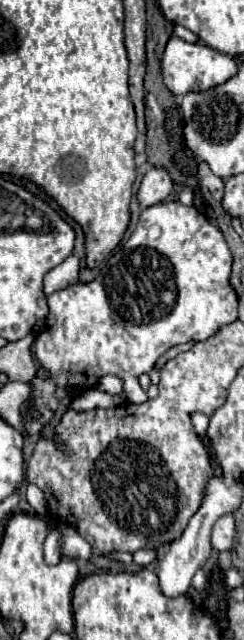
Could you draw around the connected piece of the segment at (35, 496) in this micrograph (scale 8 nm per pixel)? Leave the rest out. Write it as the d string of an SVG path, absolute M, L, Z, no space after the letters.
M29 484L29 488L27 488L27 500L29 500L29 504L31 504L31 506L33 506L33 508L35 508L39 514L45 514L45 512L47 512L43 492L41 492L37 486Z

